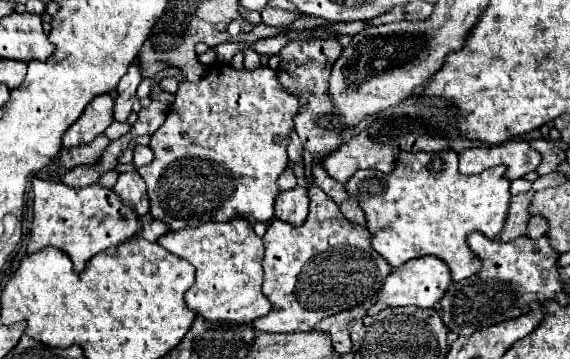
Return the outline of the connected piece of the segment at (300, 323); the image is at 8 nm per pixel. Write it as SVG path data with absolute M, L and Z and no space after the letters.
M316 185L308 187L310 197L310 213L304 225L294 227L284 221L274 221L268 225L266 235L262 237L266 255L264 255L264 285L262 293L272 303L272 311L256 321L252 321L252 327L256 331L264 333L302 333L312 331L318 321L322 321L328 315L340 313L344 309L352 309L360 303L372 301L376 297L376 291L382 287L384 279L390 275L392 267L388 261L384 261L376 251L370 247L370 231L362 225L354 225L344 219L336 203L324 195L324 191Z

